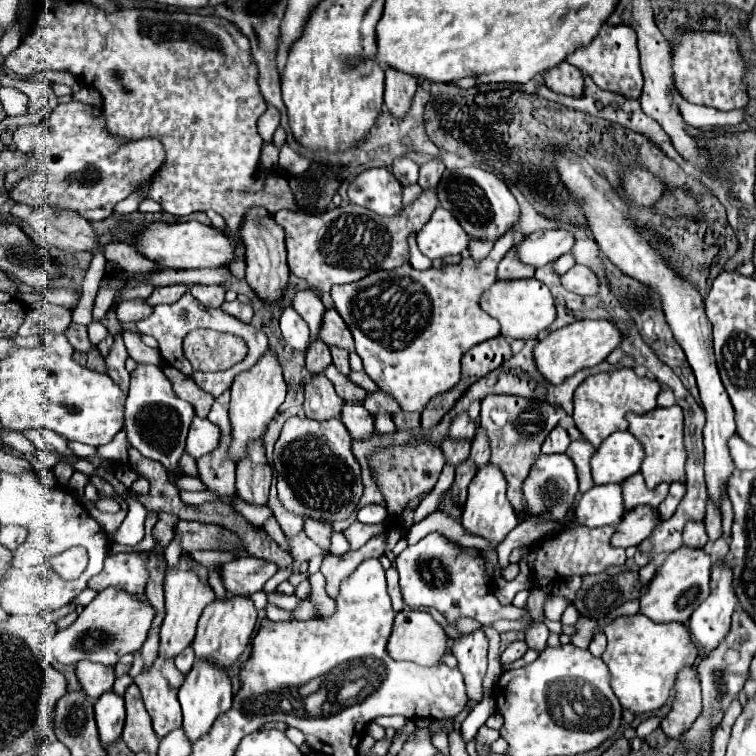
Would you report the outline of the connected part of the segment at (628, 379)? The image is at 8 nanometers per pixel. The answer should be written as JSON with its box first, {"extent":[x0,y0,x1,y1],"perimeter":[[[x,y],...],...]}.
{"extent":[574,367,660,447],"perimeter":[[[622,367],[622,369],[616,369],[616,371],[610,371],[610,373],[598,373],[598,375],[592,375],[588,379],[584,379],[580,385],[578,385],[578,391],[574,393],[574,423],[576,427],[580,429],[580,433],[594,445],[594,447],[600,447],[602,441],[612,435],[614,431],[626,431],[628,429],[628,421],[624,419],[624,415],[628,411],[632,413],[648,413],[656,407],[656,397],[660,393],[660,383],[656,379],[648,379],[648,377],[638,377],[632,369],[628,367]]]}

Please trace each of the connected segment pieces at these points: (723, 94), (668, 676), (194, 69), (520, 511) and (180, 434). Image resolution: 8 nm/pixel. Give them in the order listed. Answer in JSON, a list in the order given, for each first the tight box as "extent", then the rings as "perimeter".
[{"extent":[674,33,748,111],"perimeter":[[[676,33],[674,47],[674,85],[678,93],[696,105],[714,107],[720,111],[742,109],[748,103],[742,77],[746,65],[738,55],[738,43],[732,35],[722,33]]]},{"extent":[602,615,698,713],"perimeter":[[[624,615],[604,627],[608,647],[602,661],[612,675],[612,689],[620,705],[632,713],[648,713],[660,709],[676,683],[680,669],[694,665],[698,651],[690,641],[684,623],[654,623],[644,615]]]},{"extent":[4,1,298,231],"perimeter":[[[62,1],[54,17],[46,17],[40,23],[40,33],[28,35],[20,47],[4,59],[4,67],[22,77],[32,77],[42,69],[70,71],[102,95],[102,115],[110,135],[122,141],[158,137],[166,149],[166,161],[160,169],[146,179],[146,183],[142,181],[134,187],[132,195],[118,203],[116,213],[130,215],[138,211],[142,199],[154,199],[172,215],[214,209],[232,231],[238,231],[246,211],[252,207],[264,207],[270,213],[278,209],[298,211],[286,177],[274,171],[258,175],[262,137],[256,131],[256,121],[266,111],[266,103],[258,91],[250,43],[230,21],[152,9],[120,9],[112,15],[104,15],[90,1]]]},{"extent":[480,395,564,517],"perimeter":[[[488,395],[482,401],[480,425],[490,443],[490,451],[492,451],[490,463],[504,473],[508,483],[506,497],[518,517],[526,515],[526,499],[522,495],[522,485],[540,455],[540,447],[546,435],[558,425],[562,417],[564,417],[564,411],[558,411],[554,405],[548,405],[542,401],[510,397],[510,395]]]},{"extent":[124,365,194,481],"perimeter":[[[138,365],[132,373],[130,393],[126,399],[124,427],[128,433],[128,441],[134,449],[138,449],[144,457],[160,461],[164,469],[170,473],[170,481],[180,479],[184,473],[178,467],[180,457],[184,455],[184,441],[188,435],[188,427],[192,423],[194,409],[188,401],[180,399],[174,391],[166,375],[158,365]]]}]

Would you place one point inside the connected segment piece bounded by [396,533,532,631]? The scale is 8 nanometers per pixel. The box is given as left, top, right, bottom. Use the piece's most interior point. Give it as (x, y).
(433, 573)

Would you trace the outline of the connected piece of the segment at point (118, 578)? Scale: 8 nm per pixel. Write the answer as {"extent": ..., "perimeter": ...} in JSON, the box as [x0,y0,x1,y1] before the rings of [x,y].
{"extent":[88,555,148,593],"perimeter":[[[108,555],[104,561],[104,569],[88,581],[88,587],[94,591],[102,591],[110,585],[122,587],[126,591],[144,593],[148,573],[144,567],[144,555]]]}

